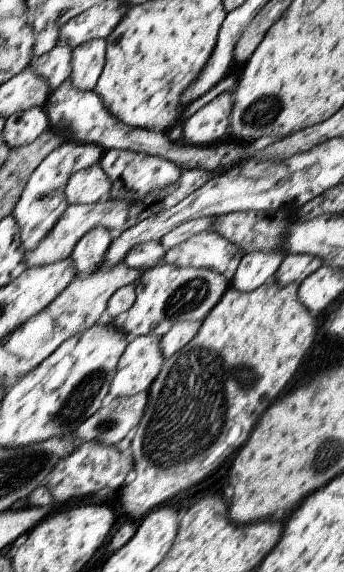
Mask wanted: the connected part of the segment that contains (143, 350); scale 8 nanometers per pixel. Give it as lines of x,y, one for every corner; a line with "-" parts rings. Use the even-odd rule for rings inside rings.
155,334
130,339
118,361
107,400
148,391
165,361
160,339

